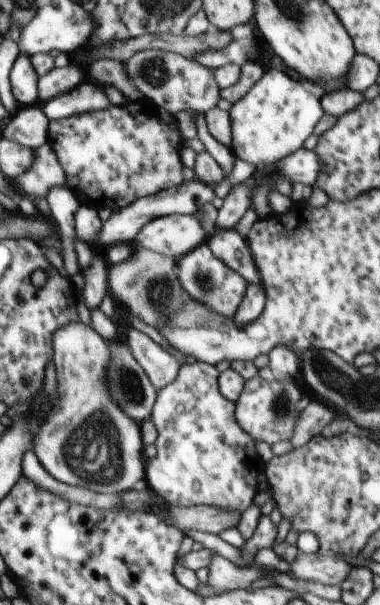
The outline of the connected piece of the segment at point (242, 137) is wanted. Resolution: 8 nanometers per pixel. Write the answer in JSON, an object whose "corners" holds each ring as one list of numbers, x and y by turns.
{"corners":[[266,69,254,87,232,104,229,149,236,158,257,167,270,166,302,148,324,114,321,100,304,90,298,81,280,70]]}

